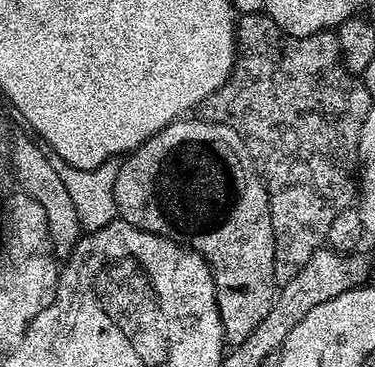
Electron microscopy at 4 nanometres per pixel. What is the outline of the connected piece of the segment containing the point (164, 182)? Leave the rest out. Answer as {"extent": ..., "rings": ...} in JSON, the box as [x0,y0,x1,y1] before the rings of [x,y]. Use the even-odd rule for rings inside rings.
{"extent":[114,116,276,344],"rings":[[[186,116],[181,120],[169,122],[160,132],[156,132],[156,136],[152,136],[143,146],[138,147],[137,150],[121,159],[116,172],[116,184],[114,185],[114,209],[121,221],[132,224],[149,234],[161,234],[164,238],[177,239],[179,237],[178,233],[182,230],[183,236],[181,235],[181,237],[183,239],[190,238],[186,239],[189,245],[197,250],[203,260],[210,266],[210,271],[214,277],[214,287],[216,288],[218,311],[222,321],[222,337],[227,343],[233,344],[248,340],[248,336],[252,336],[252,332],[256,332],[256,324],[260,324],[260,320],[264,320],[264,316],[268,316],[268,308],[274,303],[276,283],[274,281],[274,233],[272,232],[272,216],[270,215],[270,197],[266,191],[266,185],[262,182],[261,176],[258,175],[258,170],[254,166],[248,148],[242,142],[242,137],[230,126],[203,120],[201,117],[199,117],[200,119],[194,117]],[[202,214],[214,214],[214,226],[210,222],[198,223],[202,218]]]}

